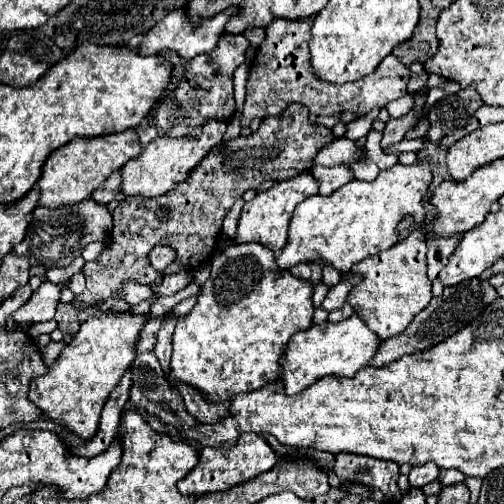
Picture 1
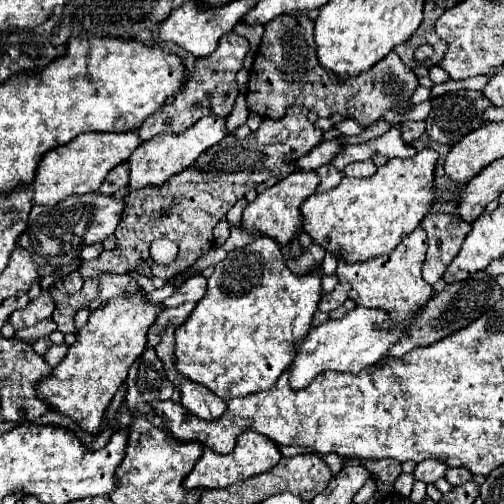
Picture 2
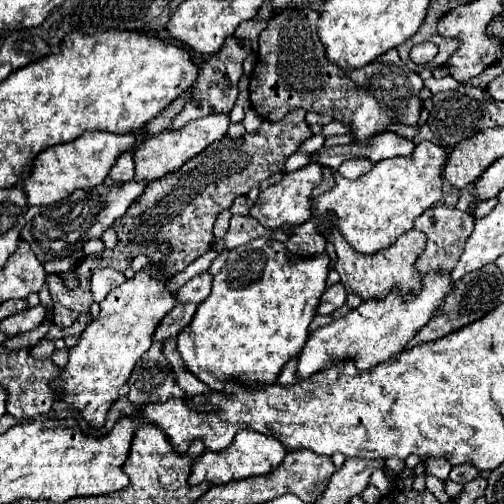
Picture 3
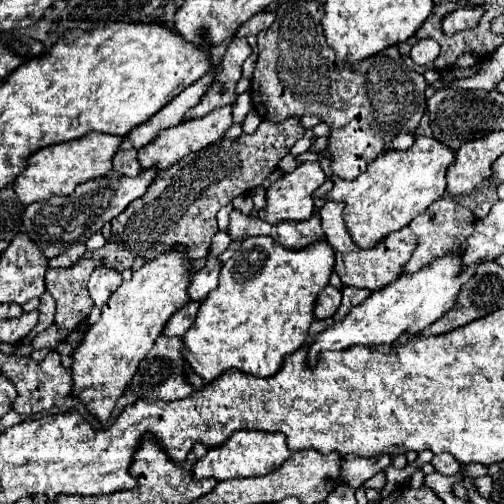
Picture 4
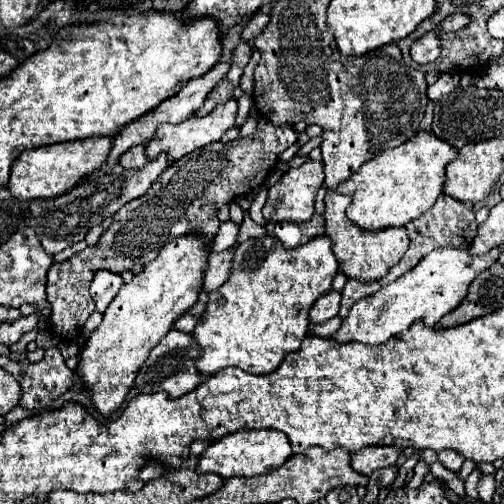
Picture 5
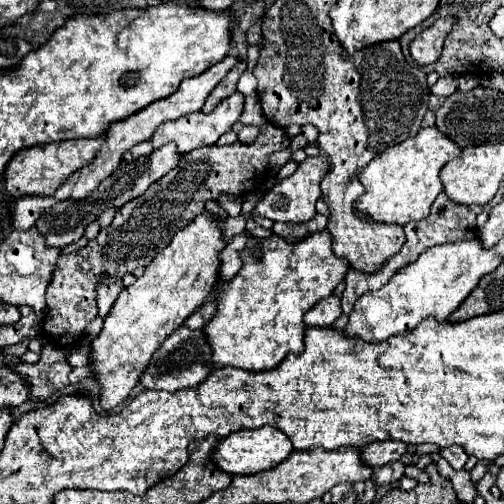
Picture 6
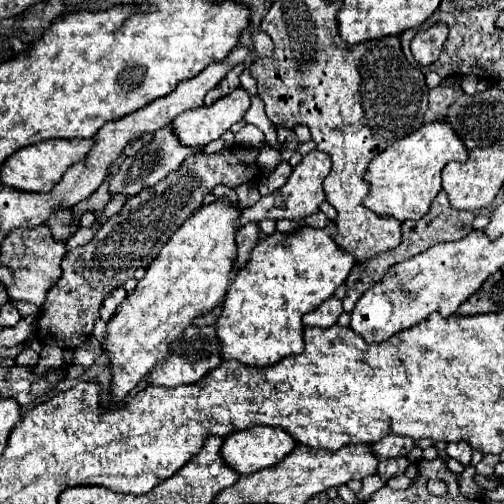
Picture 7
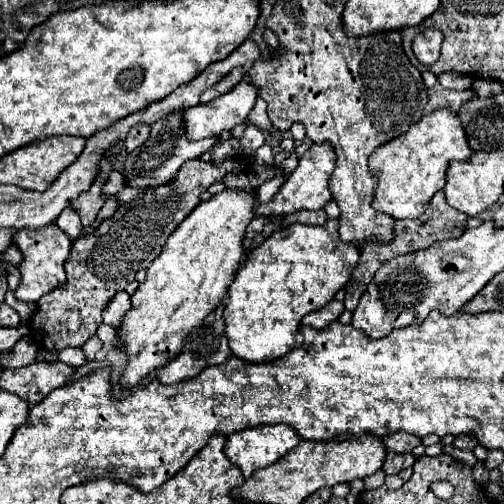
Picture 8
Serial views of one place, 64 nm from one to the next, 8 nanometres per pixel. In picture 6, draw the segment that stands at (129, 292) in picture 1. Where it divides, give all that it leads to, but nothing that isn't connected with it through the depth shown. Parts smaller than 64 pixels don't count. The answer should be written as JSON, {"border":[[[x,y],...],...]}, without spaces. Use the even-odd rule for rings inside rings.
{"border":[[[108,274],[102,276],[100,286],[96,286],[96,292],[98,292],[98,296],[96,296],[96,300],[98,300],[98,314],[100,314],[102,318],[106,318],[108,310],[110,310],[112,304],[116,302],[118,294],[122,292],[122,288],[124,288],[122,280],[110,278]]]}

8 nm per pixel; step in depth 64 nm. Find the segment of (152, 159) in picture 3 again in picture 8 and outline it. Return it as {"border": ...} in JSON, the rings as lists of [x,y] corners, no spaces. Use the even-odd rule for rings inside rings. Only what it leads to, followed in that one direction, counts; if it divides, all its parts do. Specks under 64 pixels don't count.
{"border":[[[240,82],[216,100],[184,110],[184,132],[188,140],[212,138],[220,136],[224,130],[232,130],[236,124],[246,120],[256,98],[258,88],[254,84]]]}

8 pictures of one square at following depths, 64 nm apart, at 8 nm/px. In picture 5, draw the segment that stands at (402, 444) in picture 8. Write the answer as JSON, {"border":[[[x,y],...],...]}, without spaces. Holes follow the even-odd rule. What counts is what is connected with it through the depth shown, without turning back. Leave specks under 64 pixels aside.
{"border":[[[376,446],[376,448],[364,448],[360,452],[356,452],[354,456],[350,456],[350,464],[352,468],[362,474],[362,476],[370,476],[372,472],[386,468],[386,466],[394,466],[396,458],[398,458],[400,450],[394,446]]]}

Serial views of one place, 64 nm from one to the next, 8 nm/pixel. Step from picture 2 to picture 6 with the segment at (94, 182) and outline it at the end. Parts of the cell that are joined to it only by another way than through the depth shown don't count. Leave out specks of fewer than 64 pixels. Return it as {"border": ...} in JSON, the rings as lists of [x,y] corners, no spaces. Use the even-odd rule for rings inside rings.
{"border":[[[92,138],[92,140],[68,140],[68,142],[24,148],[8,164],[4,174],[4,188],[12,198],[52,196],[58,190],[58,186],[62,186],[74,172],[90,164],[94,156],[102,150],[102,146],[104,138]]]}

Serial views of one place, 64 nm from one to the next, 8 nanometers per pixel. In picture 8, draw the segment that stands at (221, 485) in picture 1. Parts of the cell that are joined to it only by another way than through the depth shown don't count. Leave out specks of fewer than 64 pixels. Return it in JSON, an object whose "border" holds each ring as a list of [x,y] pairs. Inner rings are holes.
{"border":[[[286,424],[260,426],[228,436],[224,454],[234,466],[242,470],[244,478],[248,478],[254,470],[266,468],[280,460],[286,452],[298,446],[298,442],[298,434]]]}

